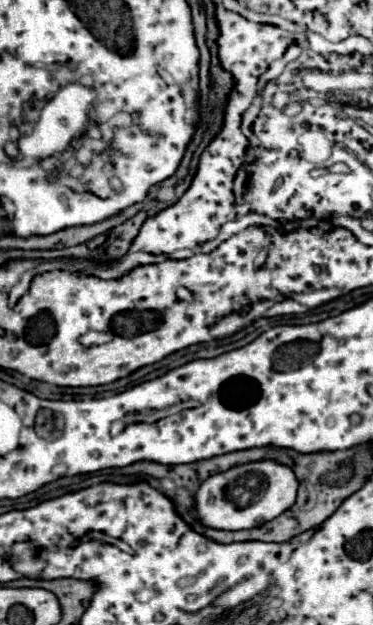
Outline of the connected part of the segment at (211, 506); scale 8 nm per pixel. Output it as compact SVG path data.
M257 460L229 468L227 472L207 478L195 494L195 516L211 528L243 530L261 526L289 510L297 498L297 476L289 466L275 460Z

